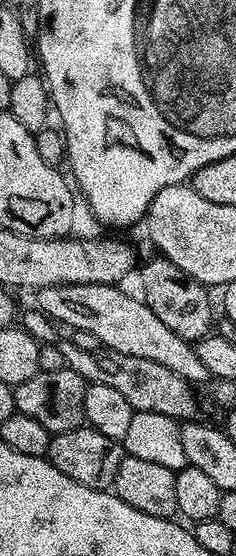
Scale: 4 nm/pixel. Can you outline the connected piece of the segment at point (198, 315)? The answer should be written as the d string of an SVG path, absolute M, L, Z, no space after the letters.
M154 257L147 263L144 261L139 270L145 303L161 322L166 323L184 340L195 342L208 335L214 321L208 287L184 274L169 259Z

